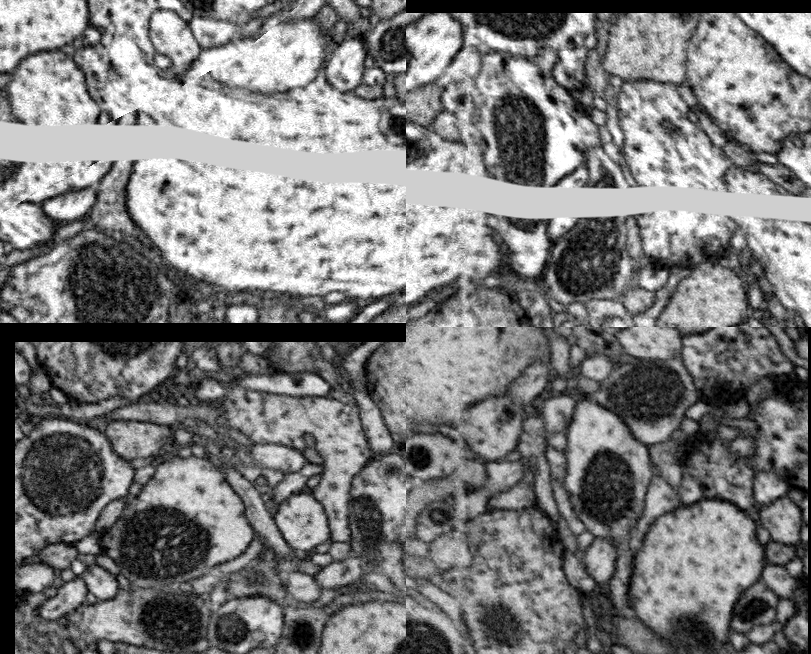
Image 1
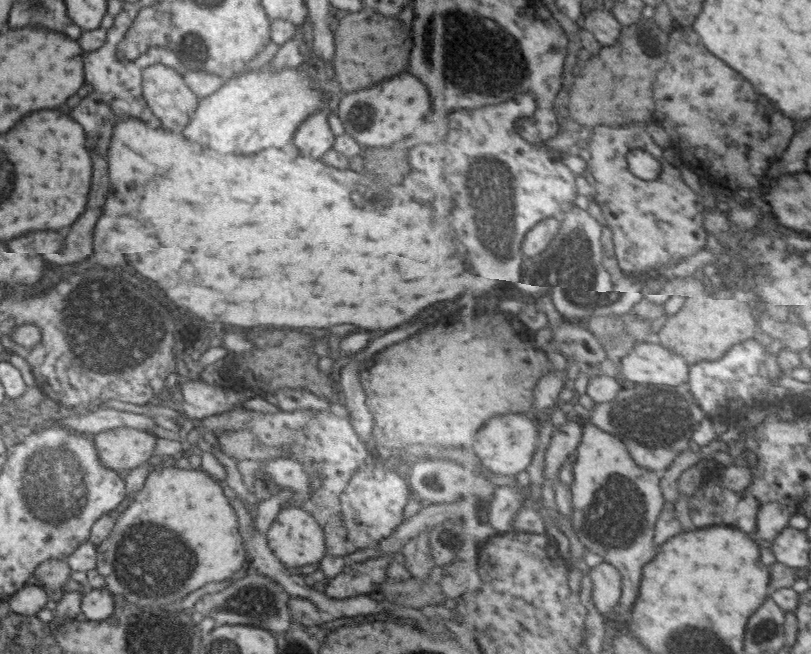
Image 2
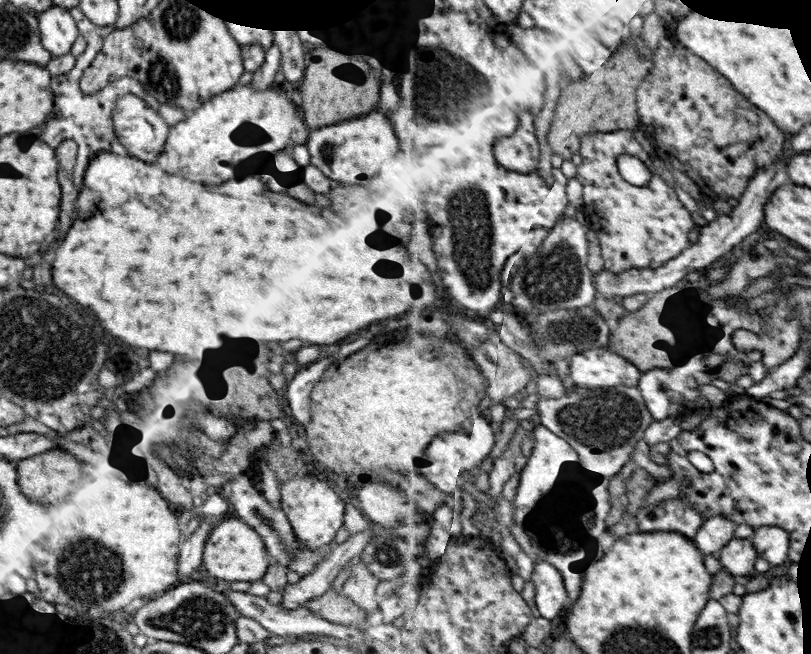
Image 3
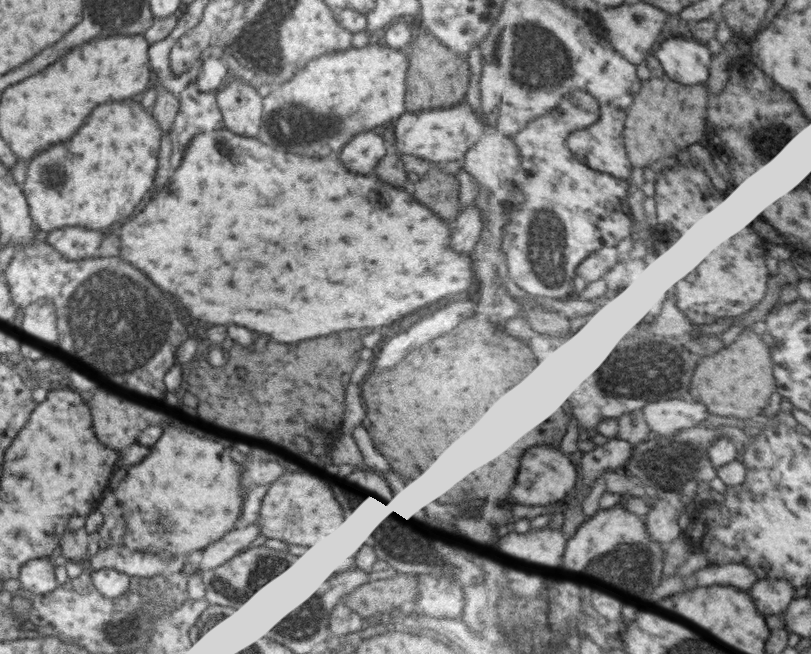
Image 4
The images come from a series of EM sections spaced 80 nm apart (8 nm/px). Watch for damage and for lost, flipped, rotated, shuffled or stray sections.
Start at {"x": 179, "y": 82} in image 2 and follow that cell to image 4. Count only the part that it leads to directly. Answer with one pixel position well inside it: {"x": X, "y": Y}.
{"x": 240, "y": 106}

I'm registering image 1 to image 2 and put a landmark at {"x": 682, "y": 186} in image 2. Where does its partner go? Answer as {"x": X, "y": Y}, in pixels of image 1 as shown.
{"x": 710, "y": 151}

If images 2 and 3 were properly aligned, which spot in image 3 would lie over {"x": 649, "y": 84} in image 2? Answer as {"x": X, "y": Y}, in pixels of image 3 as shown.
{"x": 639, "y": 89}

